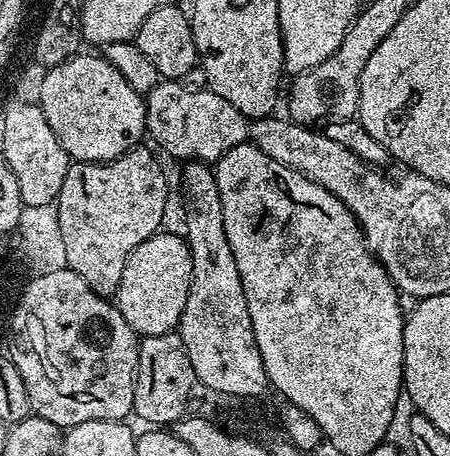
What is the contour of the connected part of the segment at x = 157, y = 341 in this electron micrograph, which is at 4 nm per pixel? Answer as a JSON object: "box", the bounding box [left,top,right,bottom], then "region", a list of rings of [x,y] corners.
{"box":[133,330,204,425],"region":[[[178,330],[140,338],[133,397],[134,418],[144,419],[147,425],[173,425],[187,415],[196,414],[202,408],[199,406],[203,403],[203,396],[204,387],[185,353],[185,344]]]}

